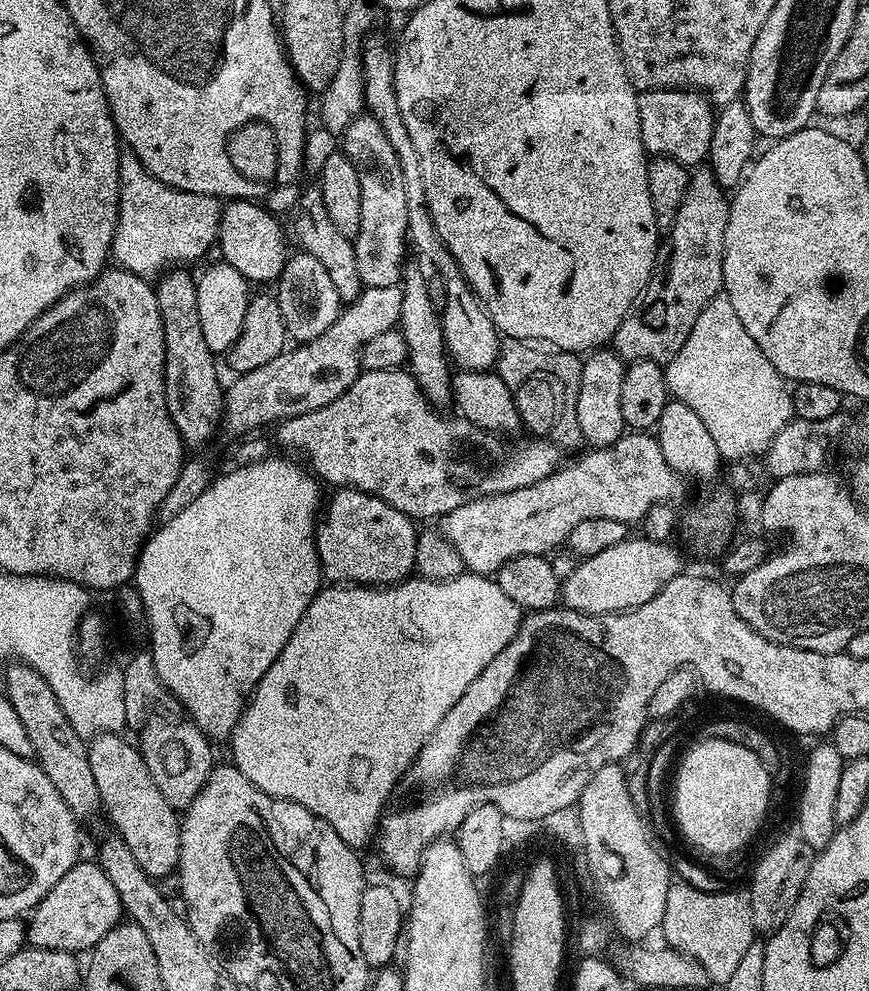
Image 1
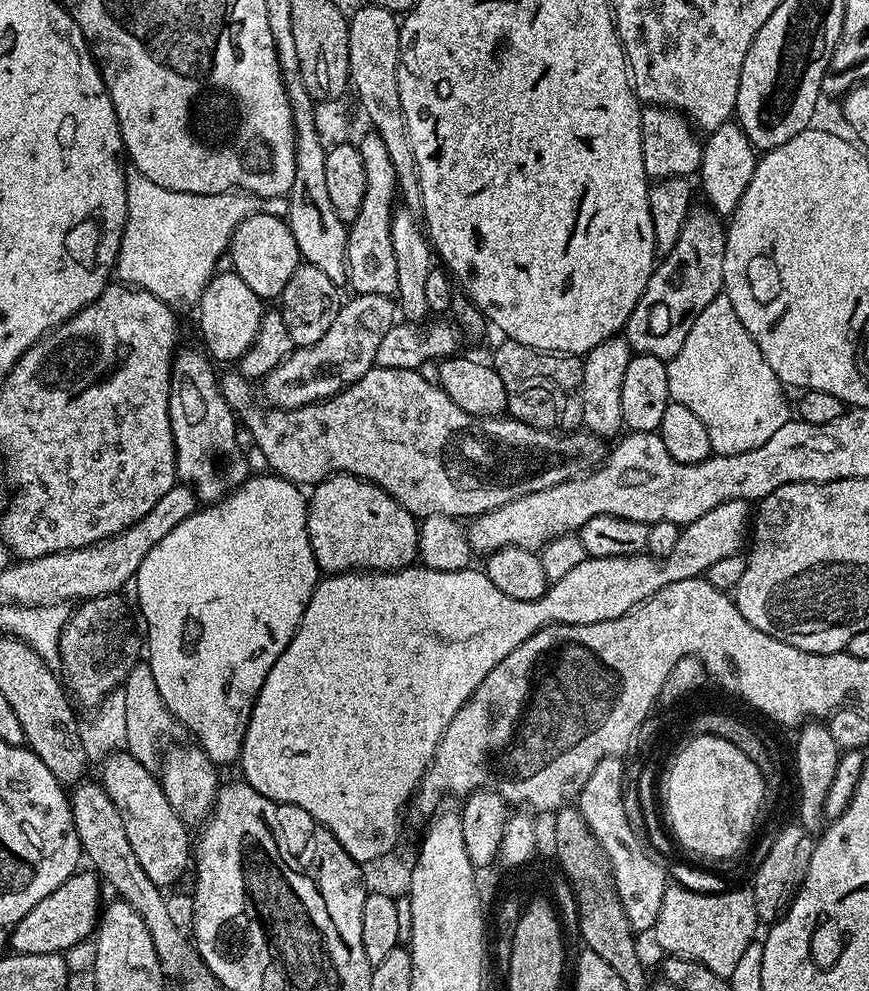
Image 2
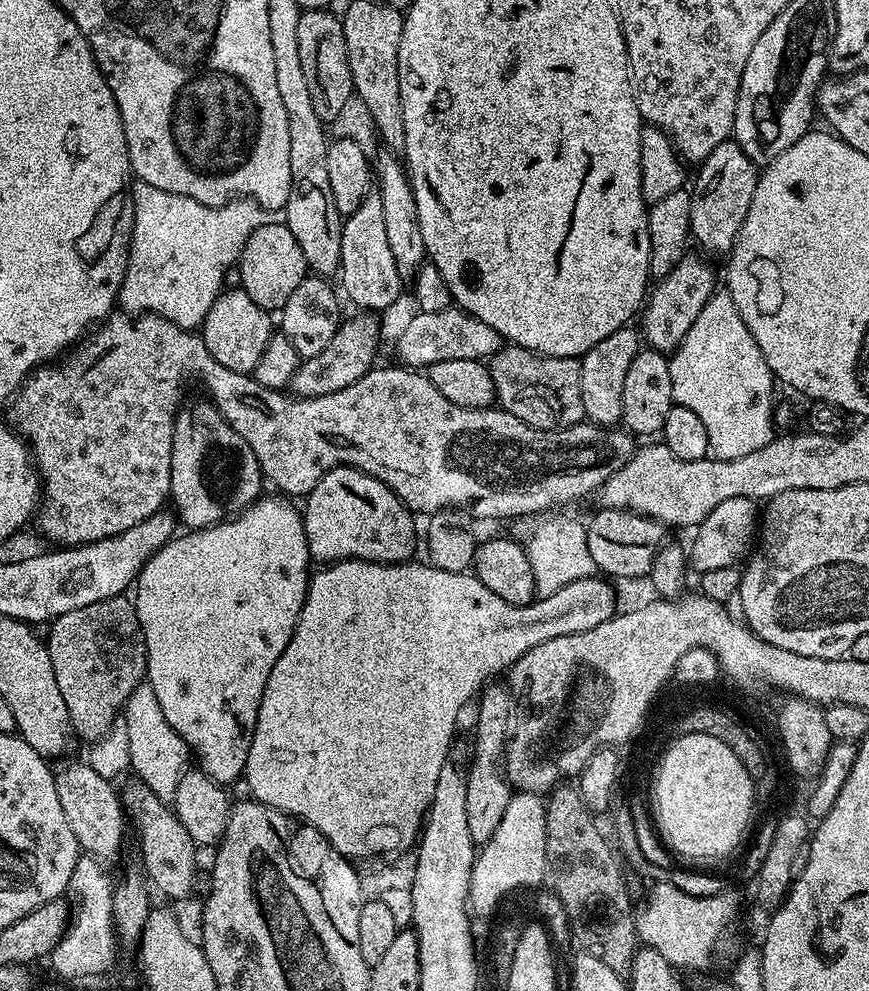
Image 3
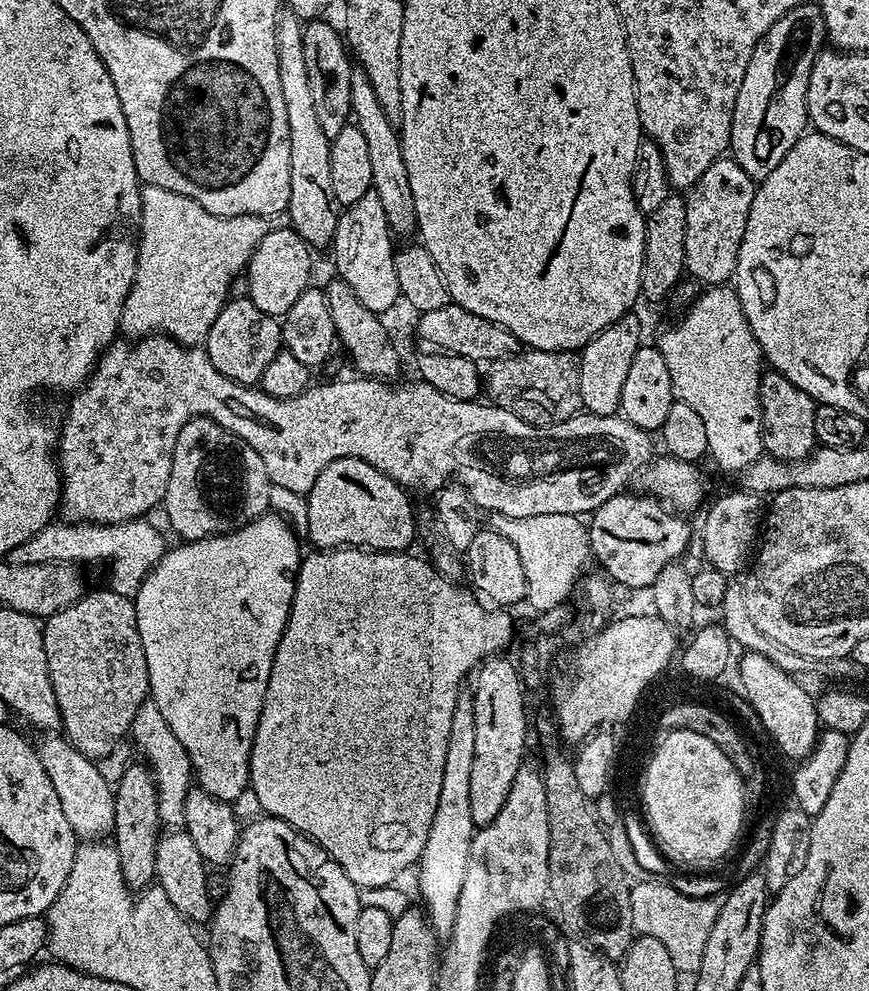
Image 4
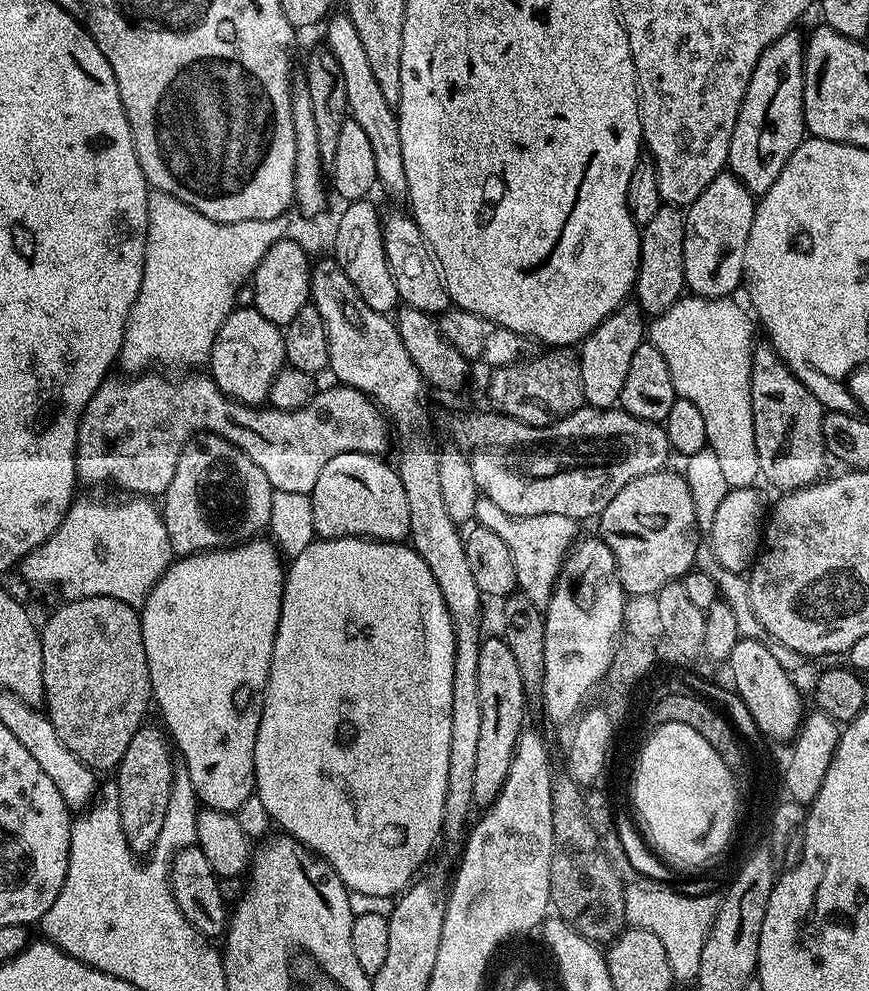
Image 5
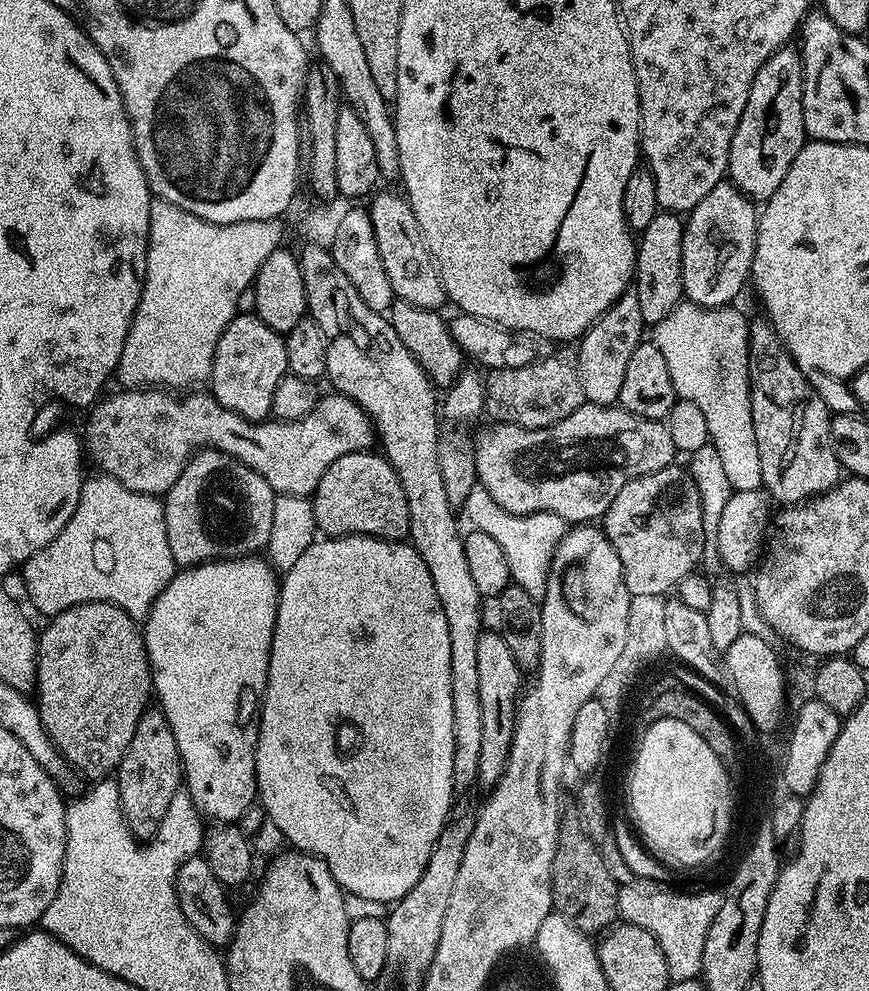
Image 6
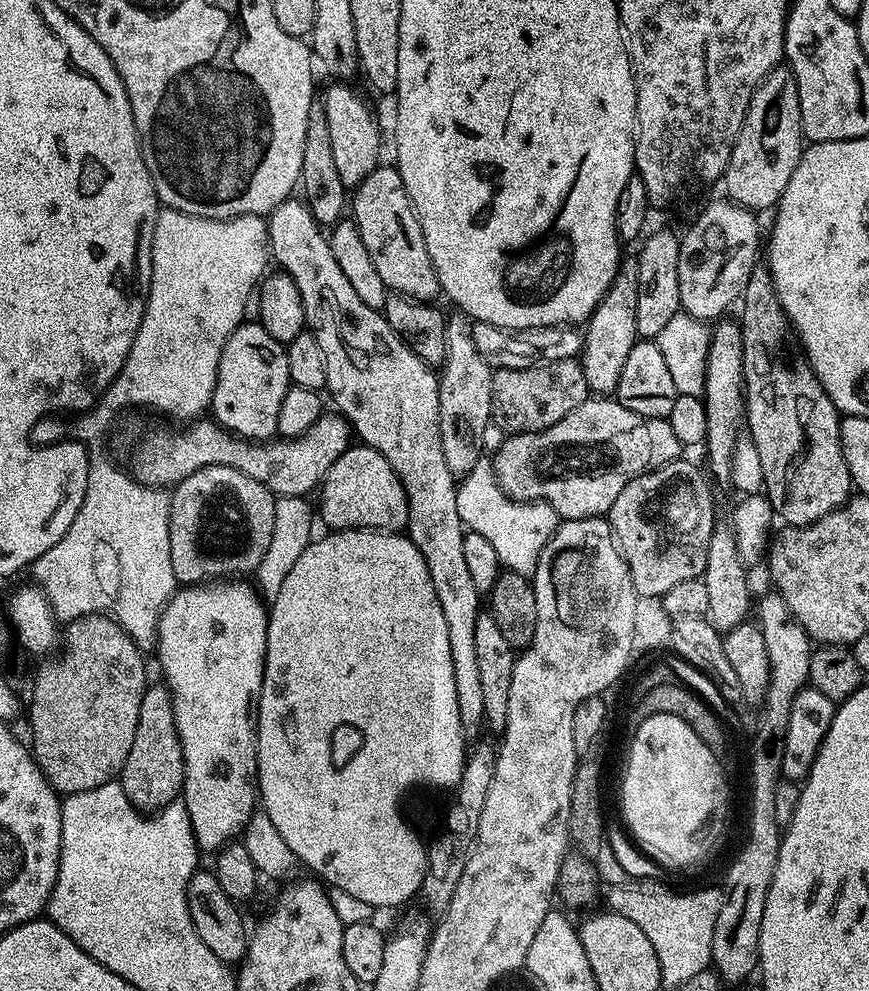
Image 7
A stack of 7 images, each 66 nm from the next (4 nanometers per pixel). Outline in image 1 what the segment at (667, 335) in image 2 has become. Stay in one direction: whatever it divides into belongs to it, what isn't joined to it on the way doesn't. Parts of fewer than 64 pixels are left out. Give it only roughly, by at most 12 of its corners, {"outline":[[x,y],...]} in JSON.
{"outline":[[697,167],[611,347],[667,366],[724,286],[730,200]]}

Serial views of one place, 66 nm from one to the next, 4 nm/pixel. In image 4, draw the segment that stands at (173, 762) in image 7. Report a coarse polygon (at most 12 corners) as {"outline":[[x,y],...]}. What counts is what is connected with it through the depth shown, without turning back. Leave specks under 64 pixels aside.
{"outline":[[139,764],[114,795],[114,851],[127,889],[155,879],[157,784]]}

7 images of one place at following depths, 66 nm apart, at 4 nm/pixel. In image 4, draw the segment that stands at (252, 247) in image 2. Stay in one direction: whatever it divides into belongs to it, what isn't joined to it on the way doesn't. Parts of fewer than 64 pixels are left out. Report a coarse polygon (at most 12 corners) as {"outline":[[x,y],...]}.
{"outline":[[290,226],[248,259],[247,299],[283,318],[310,286],[313,249]]}

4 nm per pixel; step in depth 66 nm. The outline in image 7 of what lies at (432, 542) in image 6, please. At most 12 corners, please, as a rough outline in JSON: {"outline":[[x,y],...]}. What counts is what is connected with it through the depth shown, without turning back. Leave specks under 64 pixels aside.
{"outline":[[303,199],[267,217],[326,388],[406,490],[446,614],[458,718],[483,729],[440,381],[366,306]]}

